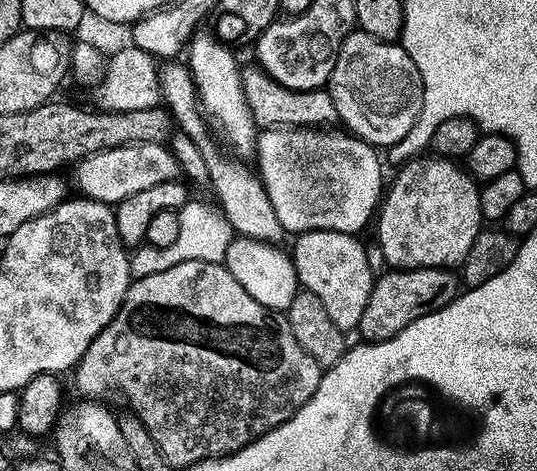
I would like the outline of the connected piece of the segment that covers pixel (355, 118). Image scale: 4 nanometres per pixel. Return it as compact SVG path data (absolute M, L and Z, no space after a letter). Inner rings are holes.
M353 31L342 43L326 88L332 96L339 124L353 137L368 141L375 147L397 145L420 118L424 102L422 75L403 44L383 41L363 31Z

